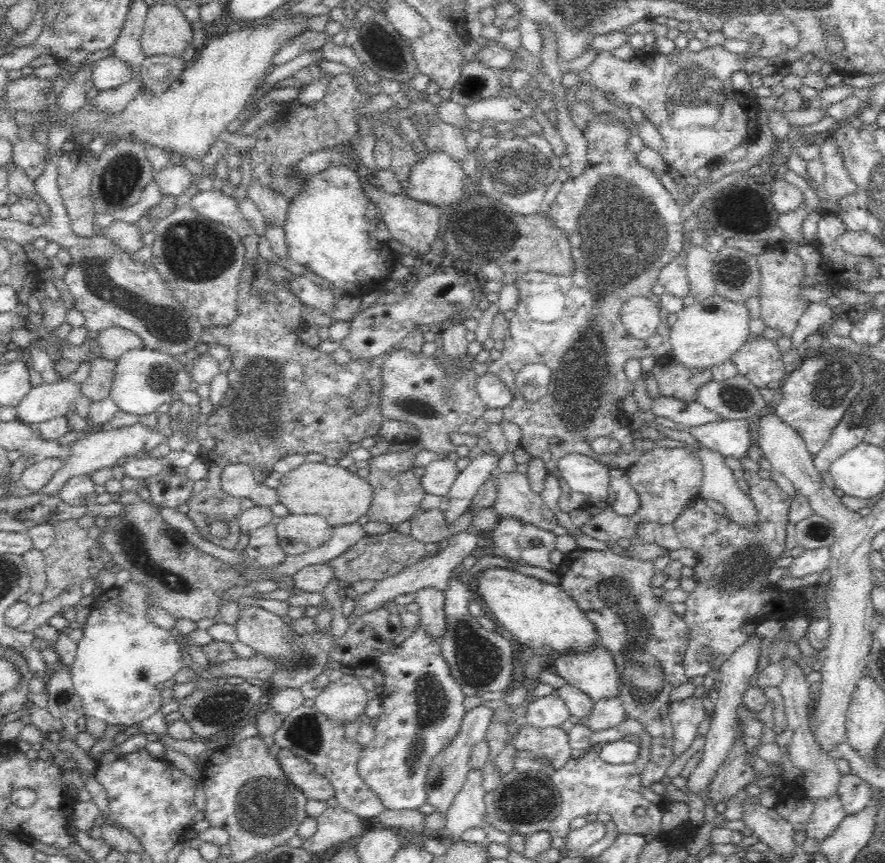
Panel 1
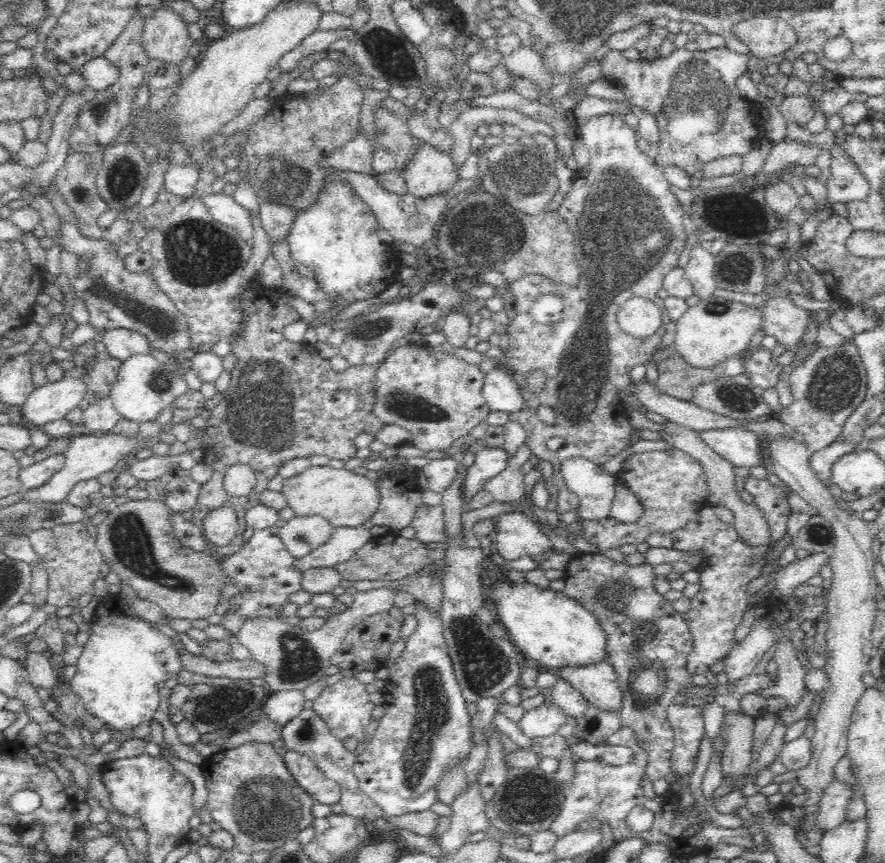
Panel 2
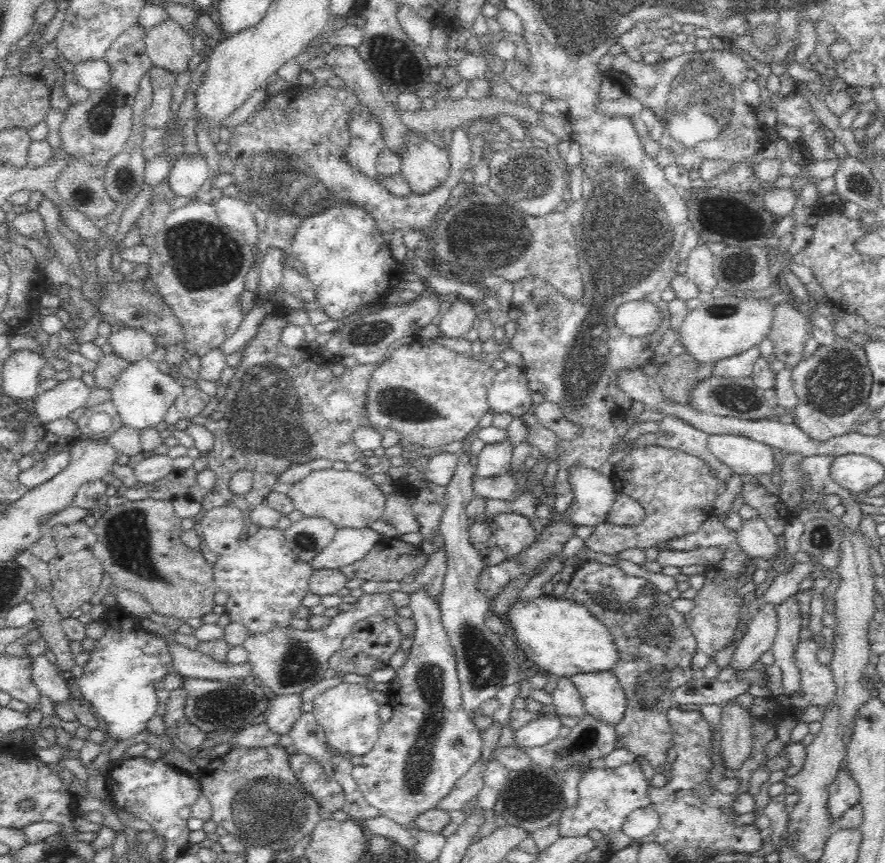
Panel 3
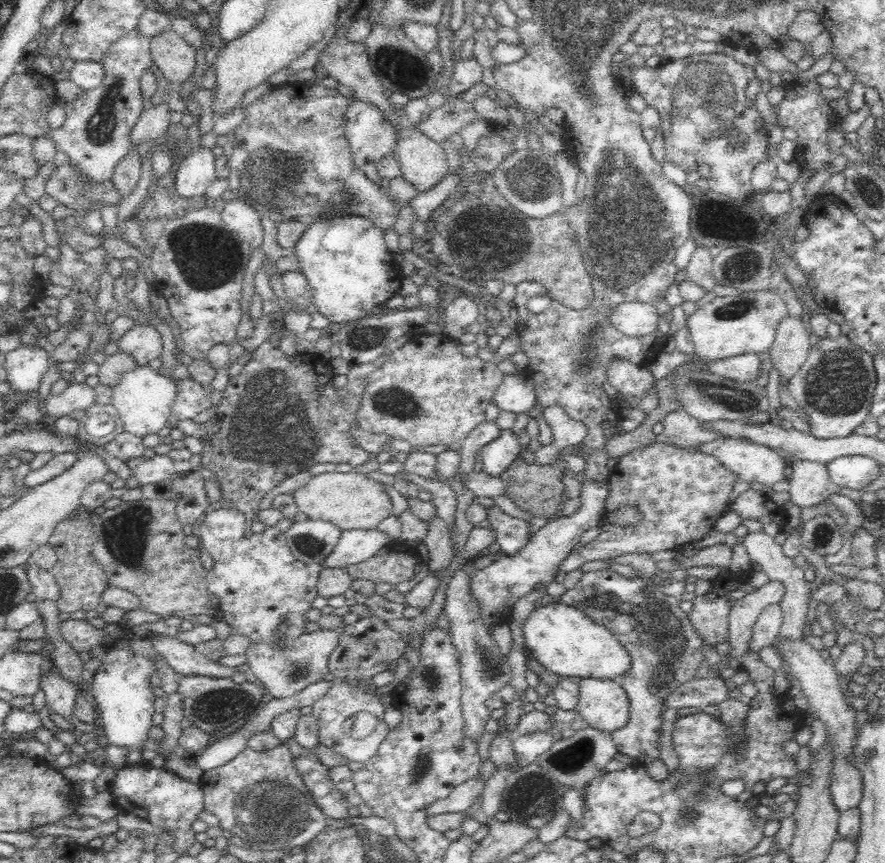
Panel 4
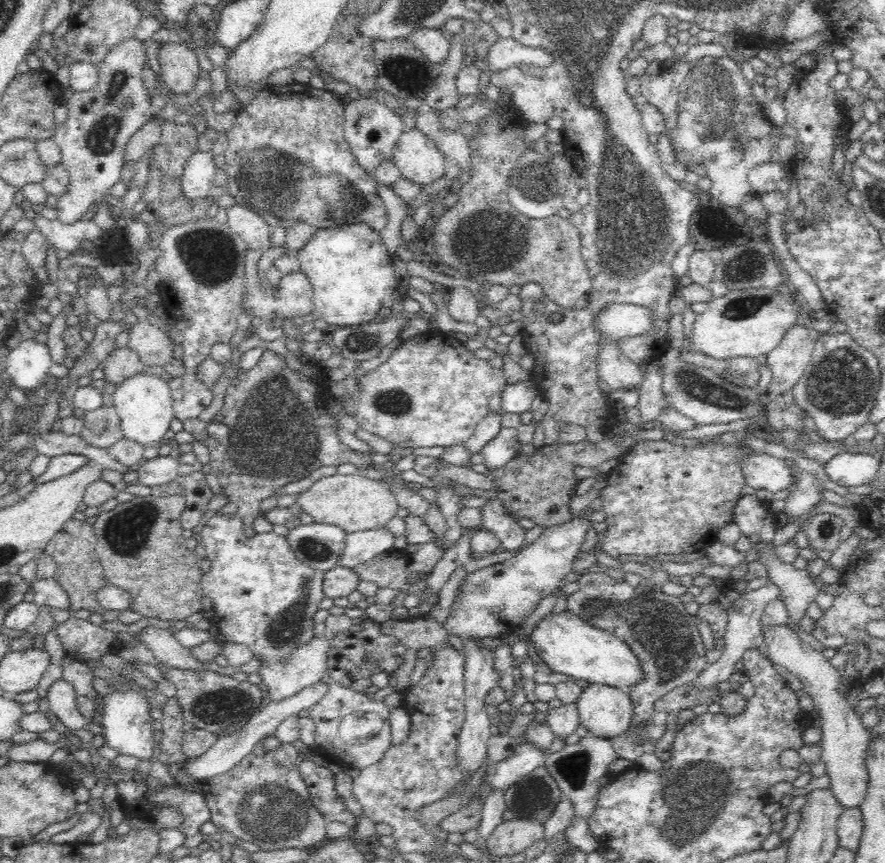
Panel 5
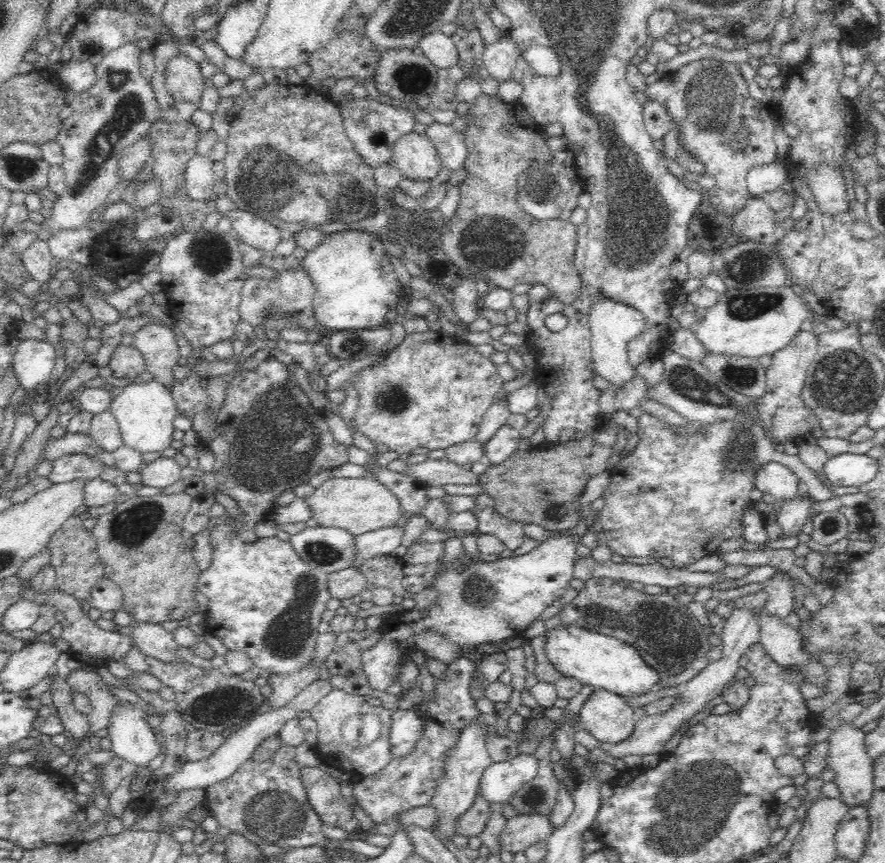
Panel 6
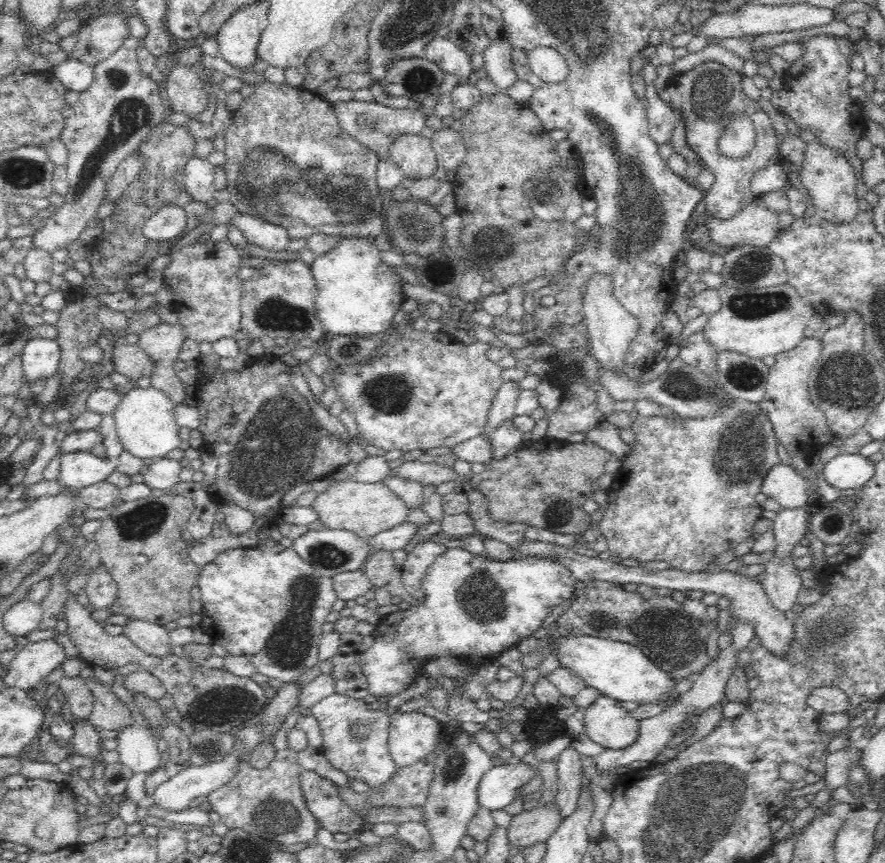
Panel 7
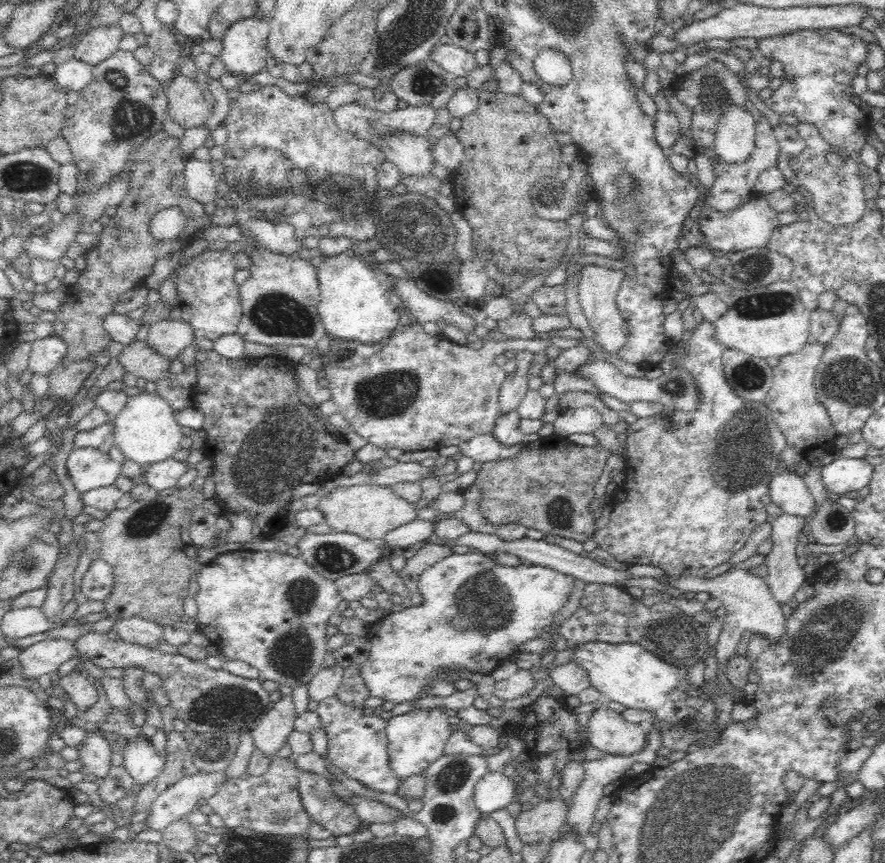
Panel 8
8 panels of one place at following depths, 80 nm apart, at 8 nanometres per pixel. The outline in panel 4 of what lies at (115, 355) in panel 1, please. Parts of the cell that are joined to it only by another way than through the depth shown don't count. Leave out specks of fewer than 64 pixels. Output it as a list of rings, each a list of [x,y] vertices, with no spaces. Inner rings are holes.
[[[147,322],[136,323],[121,337],[120,350],[130,353],[139,366],[148,366],[149,362],[162,358],[162,336]]]

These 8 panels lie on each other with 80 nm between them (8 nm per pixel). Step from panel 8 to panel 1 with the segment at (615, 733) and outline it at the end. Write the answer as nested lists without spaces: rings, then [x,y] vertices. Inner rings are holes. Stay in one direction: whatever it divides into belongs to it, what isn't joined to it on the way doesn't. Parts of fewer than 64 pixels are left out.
[[[602,646],[583,655],[559,656],[553,664],[558,676],[594,702],[619,696],[620,675],[612,655]]]

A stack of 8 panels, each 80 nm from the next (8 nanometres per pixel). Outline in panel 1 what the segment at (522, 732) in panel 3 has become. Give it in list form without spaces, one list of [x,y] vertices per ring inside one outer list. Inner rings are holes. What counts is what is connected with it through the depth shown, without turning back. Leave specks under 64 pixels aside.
[[[553,692],[532,701],[525,707],[523,724],[536,729],[556,728],[562,726],[568,720],[568,716],[570,716],[568,707]]]

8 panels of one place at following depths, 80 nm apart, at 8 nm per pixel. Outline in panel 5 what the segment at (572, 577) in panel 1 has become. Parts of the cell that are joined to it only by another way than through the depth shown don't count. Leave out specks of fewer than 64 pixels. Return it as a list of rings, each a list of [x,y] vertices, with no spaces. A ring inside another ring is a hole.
[[[600,571],[586,573],[581,577],[578,582],[580,589],[572,596],[567,596],[568,613],[580,617],[594,628],[621,638],[637,656],[645,672],[645,681],[626,690],[631,696],[634,709],[631,729],[626,734],[609,740],[618,758],[630,764],[635,763],[640,755],[650,753],[653,749],[648,745],[632,743],[632,730],[655,718],[652,704],[656,700],[679,686],[690,685],[702,674],[703,668],[708,666],[707,649],[698,631],[698,618],[686,611],[685,604],[679,597],[655,594],[643,584],[632,588],[627,582],[617,582]]]

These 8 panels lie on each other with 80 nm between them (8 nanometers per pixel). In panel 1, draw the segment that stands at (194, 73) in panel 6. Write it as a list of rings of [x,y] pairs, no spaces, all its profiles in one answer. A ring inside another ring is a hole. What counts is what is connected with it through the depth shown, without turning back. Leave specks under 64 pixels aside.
[[[155,2],[147,12],[141,34],[141,49],[147,57],[180,57],[192,42],[190,25],[174,3]]]

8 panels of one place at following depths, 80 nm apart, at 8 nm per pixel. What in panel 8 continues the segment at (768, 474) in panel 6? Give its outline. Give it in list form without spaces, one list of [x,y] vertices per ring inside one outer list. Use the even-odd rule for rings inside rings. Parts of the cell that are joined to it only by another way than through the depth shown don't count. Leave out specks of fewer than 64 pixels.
[[[790,470],[773,474],[768,494],[772,503],[777,504],[786,515],[808,521],[815,511],[815,500],[805,480]]]

